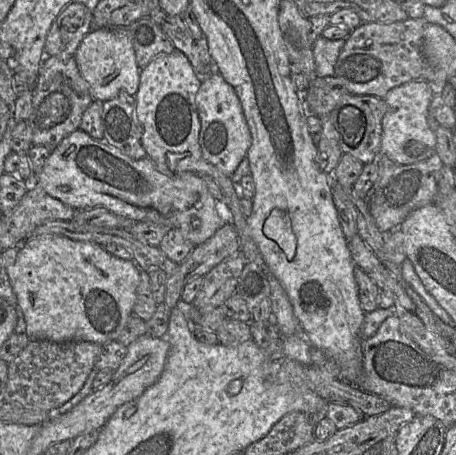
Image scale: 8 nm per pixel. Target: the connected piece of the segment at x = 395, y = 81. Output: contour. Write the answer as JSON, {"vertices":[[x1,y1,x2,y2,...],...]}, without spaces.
{"vertices":[[407,18,404,21,393,23,362,23,352,30,346,38,334,67,334,76,337,77,348,92,358,96,376,96,384,98,394,87,411,80,424,79,426,77,427,62,423,52,423,34,427,22,422,18]]}

